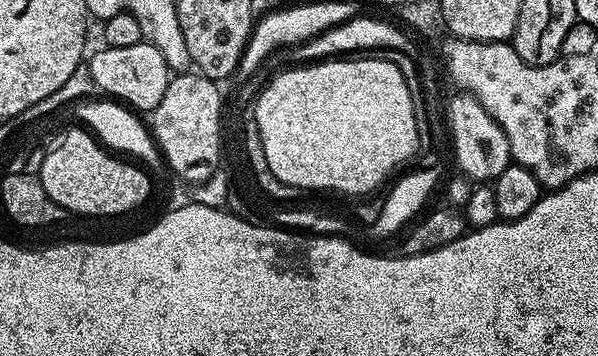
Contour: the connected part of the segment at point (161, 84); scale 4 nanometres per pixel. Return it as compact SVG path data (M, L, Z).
M142 41L139 45L127 45L127 49L107 47L87 60L89 75L93 83L106 96L136 109L138 112L151 113L163 101L171 72L163 53L155 45Z

